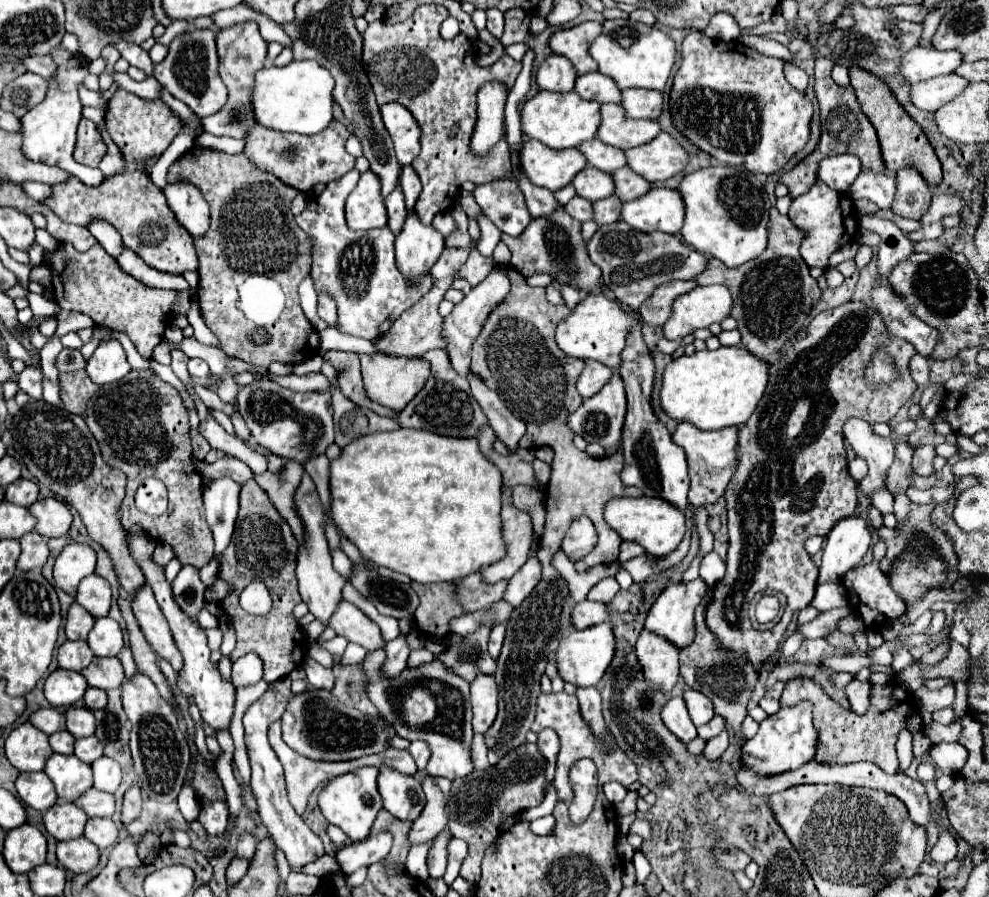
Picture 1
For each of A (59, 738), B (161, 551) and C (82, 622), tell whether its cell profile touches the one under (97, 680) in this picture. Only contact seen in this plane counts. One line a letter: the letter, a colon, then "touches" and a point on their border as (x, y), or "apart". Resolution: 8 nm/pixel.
A: apart
B: apart
C: apart

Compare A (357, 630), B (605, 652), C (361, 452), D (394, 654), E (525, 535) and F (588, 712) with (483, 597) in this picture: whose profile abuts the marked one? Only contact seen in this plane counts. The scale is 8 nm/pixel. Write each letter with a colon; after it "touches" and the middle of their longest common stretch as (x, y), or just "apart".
A: apart
B: apart
C: touches (468, 575)
D: apart
E: touches (491, 582)
F: apart

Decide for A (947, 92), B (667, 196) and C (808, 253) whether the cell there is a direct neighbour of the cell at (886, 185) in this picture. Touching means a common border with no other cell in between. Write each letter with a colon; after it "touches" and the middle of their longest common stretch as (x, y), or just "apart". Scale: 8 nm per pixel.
A: apart
B: apart
C: touches (849, 197)

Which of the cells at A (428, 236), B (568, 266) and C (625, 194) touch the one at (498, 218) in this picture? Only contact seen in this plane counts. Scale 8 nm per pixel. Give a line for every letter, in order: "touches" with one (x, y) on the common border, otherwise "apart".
A: apart
B: touches (517, 235)
C: apart

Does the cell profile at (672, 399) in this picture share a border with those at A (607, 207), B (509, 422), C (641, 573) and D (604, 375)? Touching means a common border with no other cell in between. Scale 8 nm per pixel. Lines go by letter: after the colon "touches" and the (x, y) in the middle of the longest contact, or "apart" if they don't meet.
A: apart
B: apart
C: apart
D: apart

